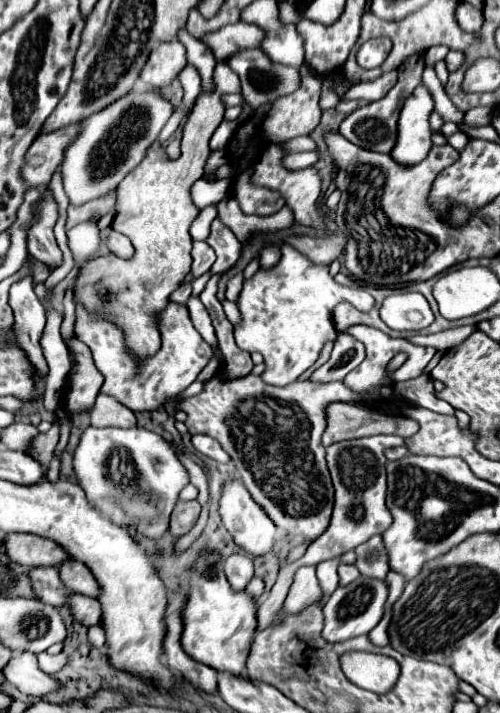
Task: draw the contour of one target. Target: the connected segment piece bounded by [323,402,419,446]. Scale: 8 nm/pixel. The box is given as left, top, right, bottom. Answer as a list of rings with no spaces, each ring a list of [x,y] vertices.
[[[333,402],[325,410],[327,428],[323,432],[323,446],[341,440],[353,440],[375,434],[397,434],[403,438],[413,436],[419,424],[403,416],[361,416],[361,408],[344,402]]]

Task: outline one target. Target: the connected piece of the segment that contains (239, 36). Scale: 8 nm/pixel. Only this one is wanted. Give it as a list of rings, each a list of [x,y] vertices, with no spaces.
[[[237,22],[203,36],[203,42],[211,46],[215,58],[229,58],[241,50],[259,48],[263,38],[265,38],[265,30],[261,26]]]

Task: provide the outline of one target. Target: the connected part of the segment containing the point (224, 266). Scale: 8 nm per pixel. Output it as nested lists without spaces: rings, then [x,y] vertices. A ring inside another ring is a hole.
[[[215,218],[211,222],[207,244],[217,254],[217,260],[211,266],[211,274],[221,274],[221,272],[229,270],[233,266],[233,262],[237,262],[237,240],[235,240],[233,232],[219,218]]]

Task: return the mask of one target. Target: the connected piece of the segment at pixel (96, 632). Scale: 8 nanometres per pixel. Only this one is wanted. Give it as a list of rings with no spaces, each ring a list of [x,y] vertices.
[[[89,628],[89,642],[95,646],[95,648],[99,648],[99,650],[103,650],[105,648],[105,632],[103,632],[103,628]]]

